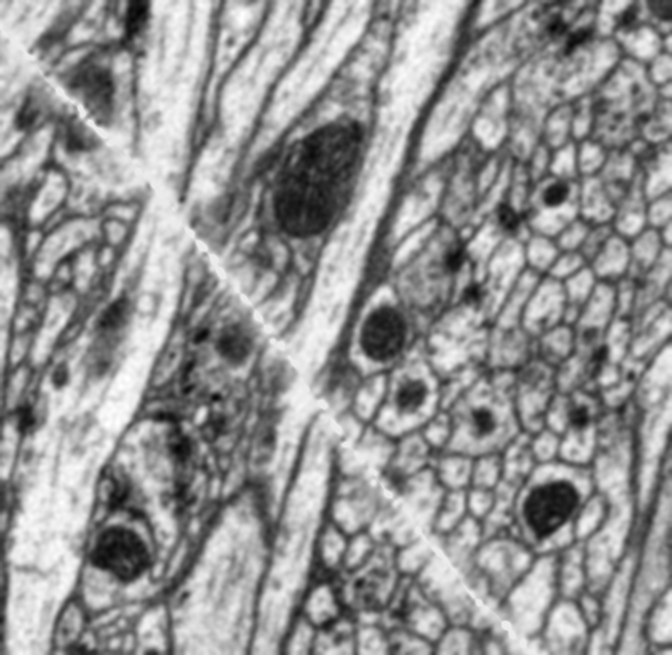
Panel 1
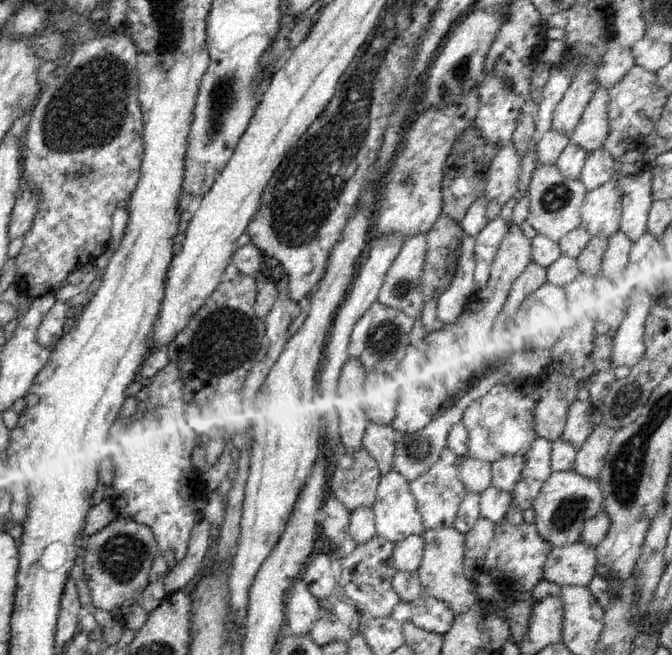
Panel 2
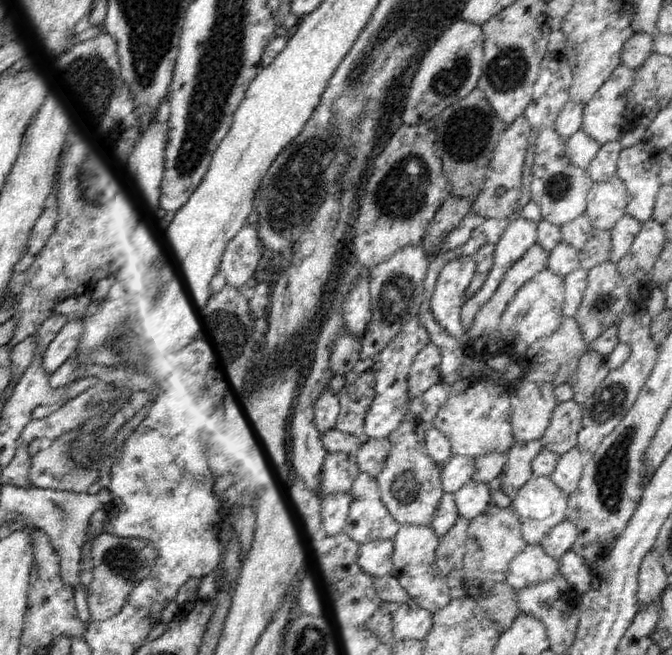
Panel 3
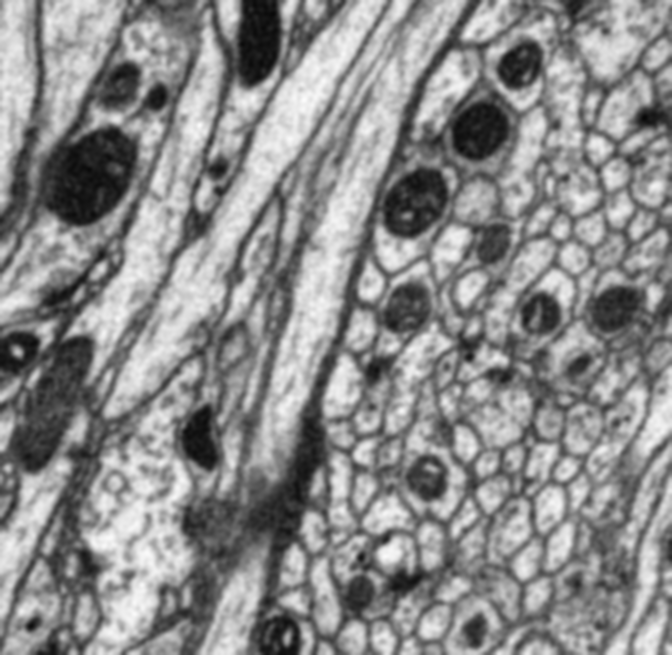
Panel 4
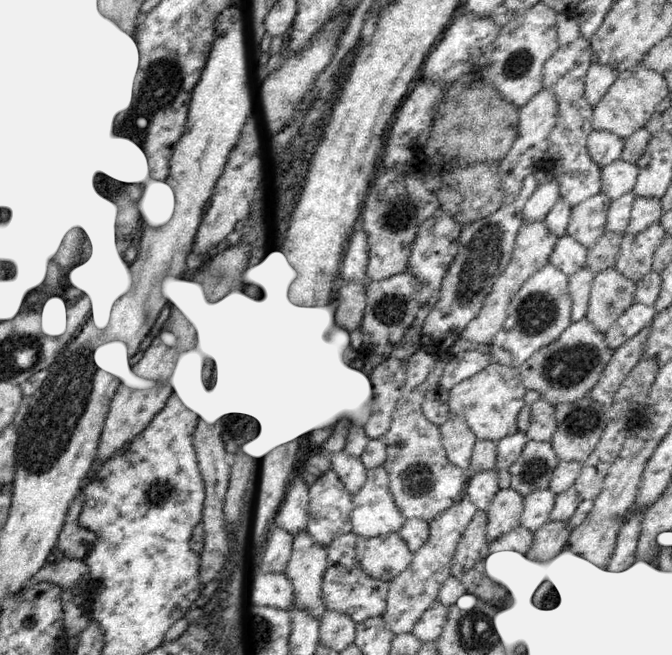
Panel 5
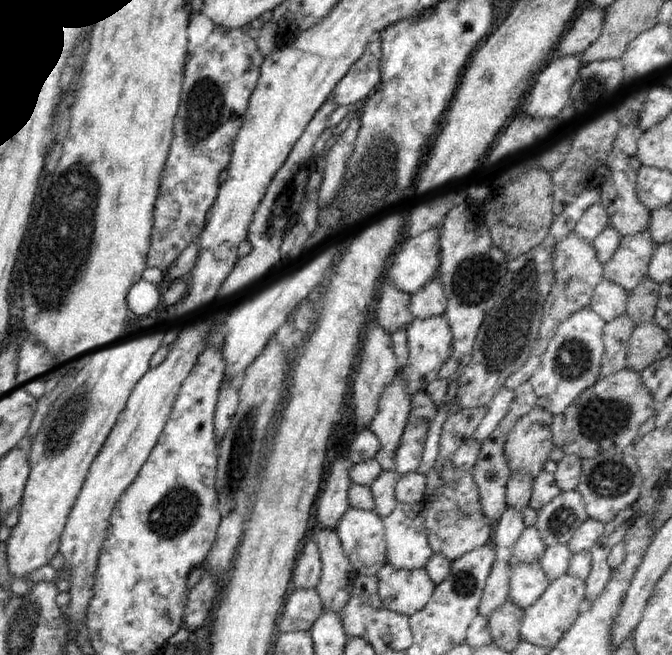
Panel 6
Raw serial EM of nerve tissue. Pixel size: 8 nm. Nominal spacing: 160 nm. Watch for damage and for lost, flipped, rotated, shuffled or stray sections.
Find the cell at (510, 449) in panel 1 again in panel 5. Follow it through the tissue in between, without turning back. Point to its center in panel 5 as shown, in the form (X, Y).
(532, 472)

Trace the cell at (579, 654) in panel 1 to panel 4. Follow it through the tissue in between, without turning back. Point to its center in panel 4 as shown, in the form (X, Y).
(538, 594)

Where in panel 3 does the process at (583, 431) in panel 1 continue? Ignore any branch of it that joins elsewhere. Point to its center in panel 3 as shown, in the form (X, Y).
(571, 467)

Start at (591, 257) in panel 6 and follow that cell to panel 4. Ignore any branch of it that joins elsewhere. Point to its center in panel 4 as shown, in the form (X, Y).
(535, 257)

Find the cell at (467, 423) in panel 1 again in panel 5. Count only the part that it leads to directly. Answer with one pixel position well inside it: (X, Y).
(490, 402)

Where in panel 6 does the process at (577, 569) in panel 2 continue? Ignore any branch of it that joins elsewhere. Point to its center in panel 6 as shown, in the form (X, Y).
(529, 581)

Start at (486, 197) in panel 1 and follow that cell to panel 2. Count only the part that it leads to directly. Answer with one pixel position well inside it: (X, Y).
(503, 177)

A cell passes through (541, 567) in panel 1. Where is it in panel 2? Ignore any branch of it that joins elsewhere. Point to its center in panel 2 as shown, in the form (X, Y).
(547, 624)

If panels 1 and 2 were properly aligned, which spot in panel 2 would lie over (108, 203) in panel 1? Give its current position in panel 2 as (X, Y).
(94, 200)

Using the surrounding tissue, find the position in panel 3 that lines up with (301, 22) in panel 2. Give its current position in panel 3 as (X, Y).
(287, 23)

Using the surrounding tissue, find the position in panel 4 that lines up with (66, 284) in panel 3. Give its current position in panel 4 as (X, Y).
(46, 286)

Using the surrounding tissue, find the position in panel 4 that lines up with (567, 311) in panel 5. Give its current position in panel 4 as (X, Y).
(574, 311)

